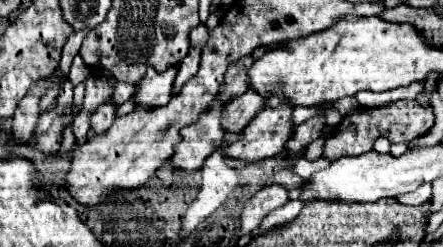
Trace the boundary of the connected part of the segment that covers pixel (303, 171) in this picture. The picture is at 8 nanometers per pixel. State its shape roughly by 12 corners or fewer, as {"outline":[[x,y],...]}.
{"outline":[[302,156],[294,172],[304,180],[326,169],[330,161],[320,157],[310,161]]}

